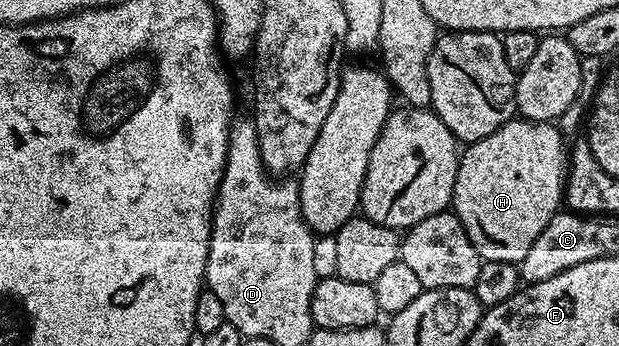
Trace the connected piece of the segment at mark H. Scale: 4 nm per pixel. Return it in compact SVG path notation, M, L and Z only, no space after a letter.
M512 119L480 141L472 141L462 150L455 180L453 211L461 219L473 247L484 261L518 263L529 255L537 235L553 215L560 212L565 197L565 138L558 124L549 121Z

